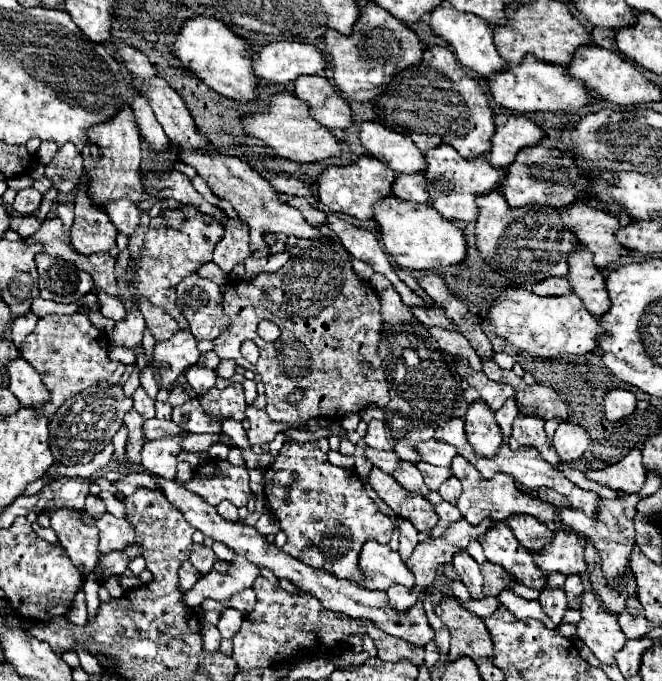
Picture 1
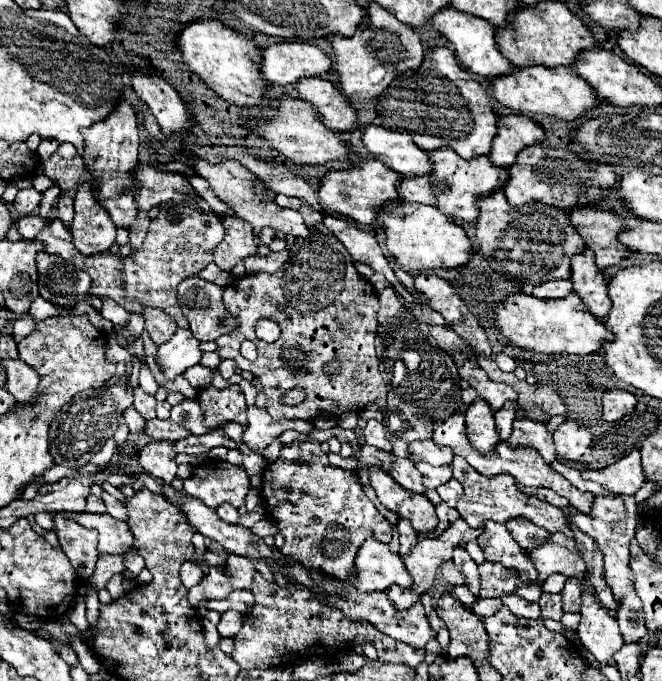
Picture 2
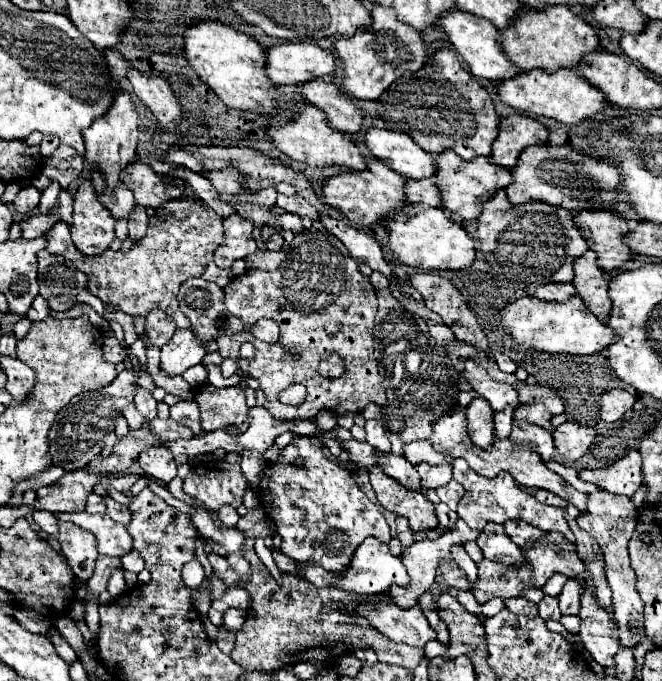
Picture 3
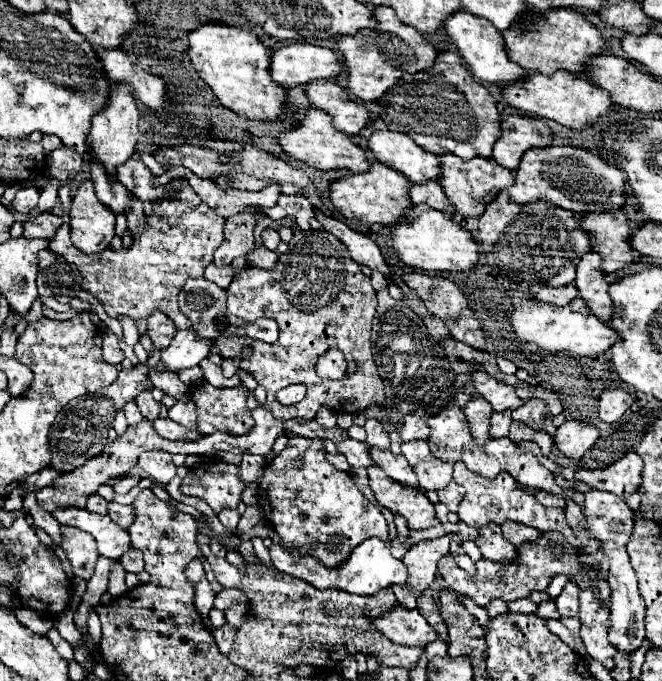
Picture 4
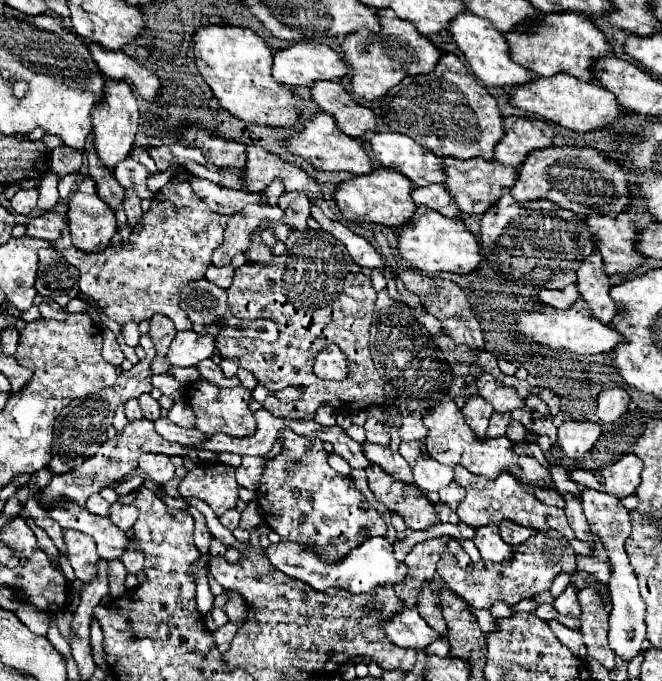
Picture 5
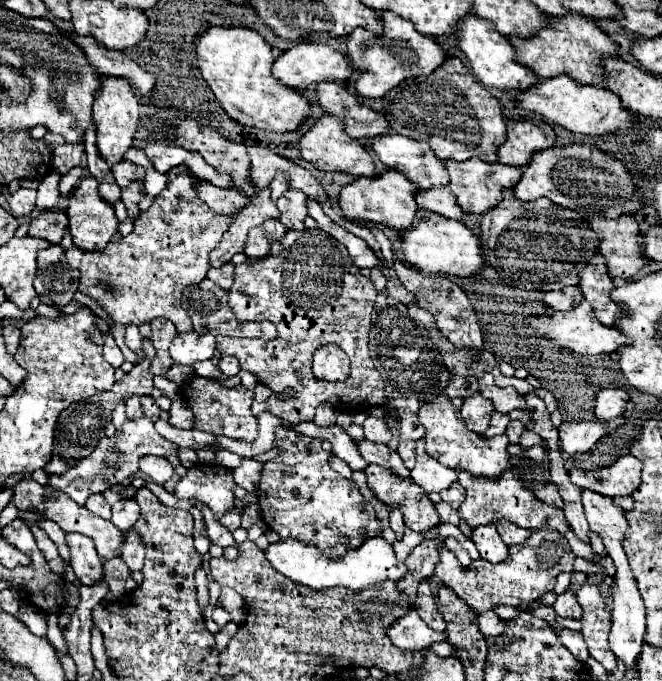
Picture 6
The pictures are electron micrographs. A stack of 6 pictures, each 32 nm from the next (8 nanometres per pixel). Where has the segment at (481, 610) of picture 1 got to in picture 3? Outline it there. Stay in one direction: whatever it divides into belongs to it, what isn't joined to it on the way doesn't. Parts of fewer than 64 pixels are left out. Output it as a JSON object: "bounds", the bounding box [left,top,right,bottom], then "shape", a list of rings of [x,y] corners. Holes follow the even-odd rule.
{"bounds":[480,600,506,616],"shape":[[[488,600],[488,604],[482,604],[480,610],[484,616],[496,616],[498,612],[502,612],[506,606],[502,600]]]}

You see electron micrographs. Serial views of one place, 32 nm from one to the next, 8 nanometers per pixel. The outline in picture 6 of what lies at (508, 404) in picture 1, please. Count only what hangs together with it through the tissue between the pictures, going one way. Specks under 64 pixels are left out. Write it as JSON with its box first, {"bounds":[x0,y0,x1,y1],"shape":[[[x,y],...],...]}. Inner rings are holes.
{"bounds":[484,412,510,438],"shape":[[[494,412],[494,414],[492,414],[492,420],[490,420],[490,426],[488,426],[488,430],[484,432],[484,436],[486,436],[486,438],[492,438],[492,436],[498,436],[498,434],[504,434],[508,422],[510,422],[508,414]]]}

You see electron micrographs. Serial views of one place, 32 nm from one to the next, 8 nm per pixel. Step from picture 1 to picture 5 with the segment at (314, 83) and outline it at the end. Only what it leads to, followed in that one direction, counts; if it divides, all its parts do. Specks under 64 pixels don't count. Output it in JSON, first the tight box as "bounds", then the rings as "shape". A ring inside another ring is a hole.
{"bounds":[312,82,380,138],"shape":[[[316,82],[312,88],[314,102],[328,114],[332,114],[338,122],[338,128],[342,128],[344,134],[352,138],[360,138],[366,132],[380,132],[378,128],[378,116],[358,104],[338,82]]]}

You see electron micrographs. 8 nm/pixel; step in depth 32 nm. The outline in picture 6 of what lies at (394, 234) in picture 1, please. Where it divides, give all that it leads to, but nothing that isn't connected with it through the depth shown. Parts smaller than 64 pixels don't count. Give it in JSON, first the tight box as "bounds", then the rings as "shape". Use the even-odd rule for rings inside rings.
{"bounds":[402,210,484,276],"shape":[[[420,210],[416,216],[416,228],[402,232],[402,254],[406,262],[424,274],[446,274],[446,276],[478,276],[484,266],[484,254],[478,238],[462,222],[442,218],[436,212]]]}

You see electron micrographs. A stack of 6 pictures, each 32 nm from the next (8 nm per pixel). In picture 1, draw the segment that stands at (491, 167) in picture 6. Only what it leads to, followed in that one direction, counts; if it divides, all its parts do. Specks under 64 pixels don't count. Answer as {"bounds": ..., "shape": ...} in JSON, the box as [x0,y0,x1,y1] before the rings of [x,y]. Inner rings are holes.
{"bounds":[426,146,502,222],"shape":[[[438,146],[426,152],[426,162],[428,162],[428,192],[432,192],[432,206],[440,210],[448,220],[464,220],[464,222],[474,222],[478,218],[478,206],[476,206],[476,196],[488,194],[498,188],[502,182],[502,168],[494,168],[486,156],[476,156],[476,158],[462,158],[454,148],[450,146]]]}

